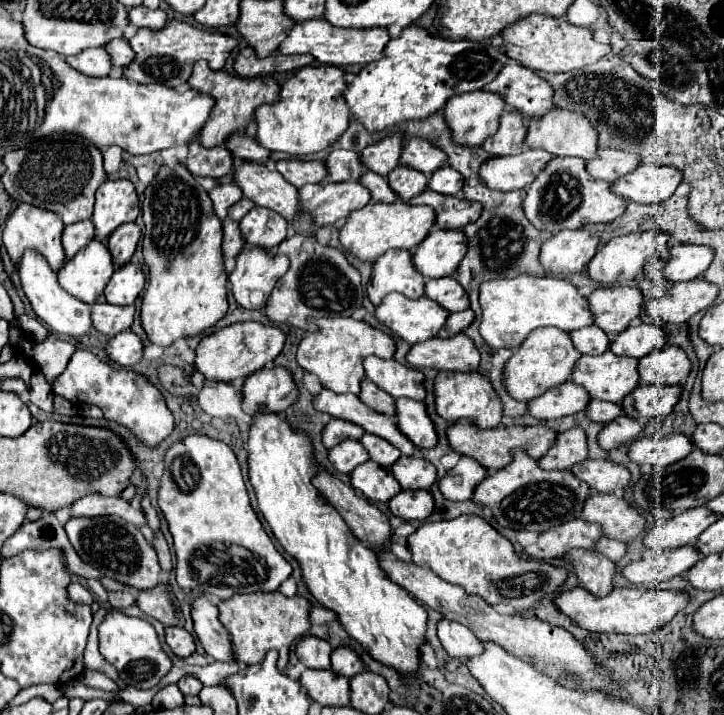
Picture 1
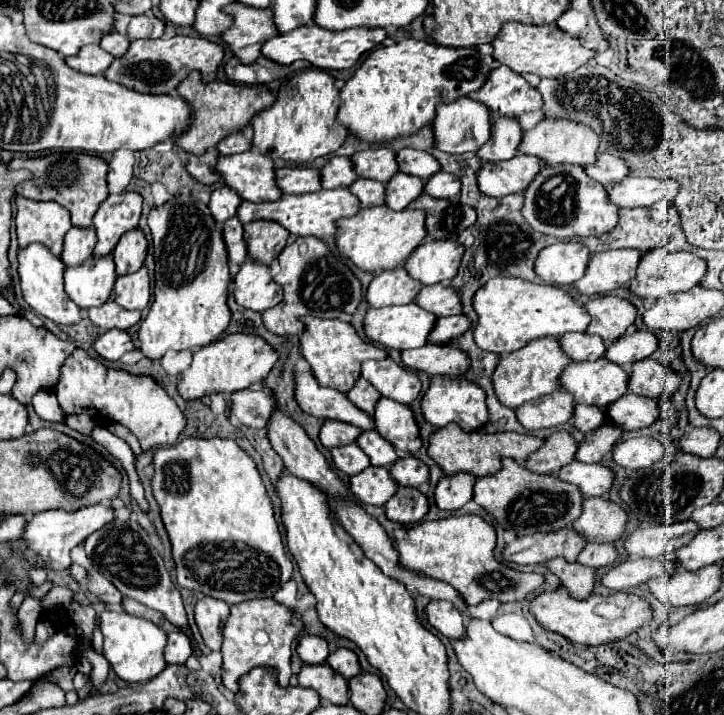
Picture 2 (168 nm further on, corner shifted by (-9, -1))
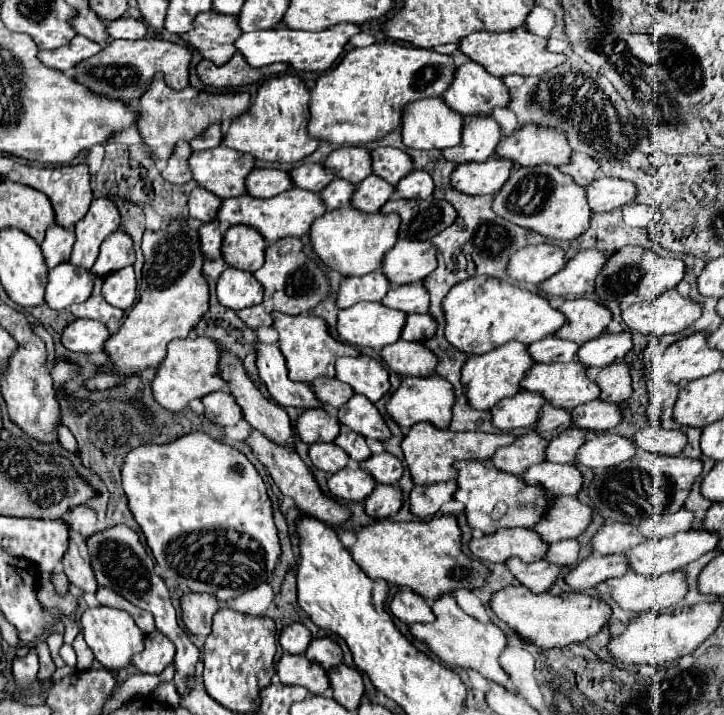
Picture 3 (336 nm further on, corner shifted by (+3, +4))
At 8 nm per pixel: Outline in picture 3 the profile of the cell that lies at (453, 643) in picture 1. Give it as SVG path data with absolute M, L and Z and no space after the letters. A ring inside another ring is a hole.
M404 587L390 601L390 611L404 623L434 621L432 607L424 601L424 597L418 597L418 593L412 593L412 589L404 589Z

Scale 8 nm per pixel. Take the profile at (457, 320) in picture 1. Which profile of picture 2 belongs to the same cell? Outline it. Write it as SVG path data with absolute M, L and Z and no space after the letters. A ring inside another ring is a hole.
M464 314L452 316L452 318L436 318L434 328L428 334L428 342L432 344L450 344L454 338L464 334L464 330L470 328L470 320L464 318Z

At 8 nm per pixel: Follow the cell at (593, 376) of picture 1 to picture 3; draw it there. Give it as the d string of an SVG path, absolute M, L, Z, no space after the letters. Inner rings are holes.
M580 361L570 363L538 363L534 365L524 381L520 383L526 391L538 391L546 397L548 403L562 409L574 409L592 399L600 397L596 381L586 373L586 367Z

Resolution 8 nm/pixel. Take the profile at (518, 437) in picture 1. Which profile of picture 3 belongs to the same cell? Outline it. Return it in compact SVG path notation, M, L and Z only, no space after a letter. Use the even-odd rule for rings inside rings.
M416 423L402 441L402 451L406 457L406 463L410 467L412 479L416 485L432 485L442 481L456 479L456 467L454 461L462 459L490 459L498 447L510 445L516 441L516 435L512 433L458 433L450 429L436 429L432 423Z

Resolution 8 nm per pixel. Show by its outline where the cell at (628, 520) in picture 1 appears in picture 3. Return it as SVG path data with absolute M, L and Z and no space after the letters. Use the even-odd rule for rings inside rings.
M562 495L552 501L552 509L534 527L534 531L540 533L544 541L556 543L562 539L576 539L580 533L588 529L590 523L592 523L592 509L574 495L566 497Z

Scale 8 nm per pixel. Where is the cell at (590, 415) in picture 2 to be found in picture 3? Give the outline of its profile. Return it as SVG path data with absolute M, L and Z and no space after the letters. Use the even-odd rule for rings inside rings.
M544 405L542 415L536 423L536 431L544 437L544 439L552 439L556 435L560 435L564 429L572 427L572 415L566 409L554 409L554 405Z

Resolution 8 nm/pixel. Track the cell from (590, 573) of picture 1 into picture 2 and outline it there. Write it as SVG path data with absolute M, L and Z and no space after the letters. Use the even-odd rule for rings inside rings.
M554 558L550 562L544 562L544 566L560 578L560 586L578 600L584 600L592 594L592 586L596 582L596 570L588 570L588 566L570 564L562 558Z

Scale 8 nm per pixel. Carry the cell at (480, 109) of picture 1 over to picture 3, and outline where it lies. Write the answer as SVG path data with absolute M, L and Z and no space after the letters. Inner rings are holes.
M442 97L412 101L404 109L402 117L402 141L412 149L448 149L460 143L462 115L450 109Z

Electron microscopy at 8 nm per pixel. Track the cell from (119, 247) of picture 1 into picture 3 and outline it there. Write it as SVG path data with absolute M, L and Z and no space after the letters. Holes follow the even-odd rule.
M118 229L108 239L104 239L104 243L100 245L100 255L90 271L94 275L106 277L106 275L110 275L126 265L132 265L132 263L134 263L132 237Z

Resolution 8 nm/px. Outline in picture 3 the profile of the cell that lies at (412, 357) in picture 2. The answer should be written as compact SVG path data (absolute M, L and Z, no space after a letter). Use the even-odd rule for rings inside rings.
M396 341L380 351L388 367L404 377L428 377L436 373L438 357L426 345Z

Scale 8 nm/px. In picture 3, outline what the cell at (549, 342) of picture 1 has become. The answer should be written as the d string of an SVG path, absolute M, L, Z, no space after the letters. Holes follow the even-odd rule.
M508 341L502 347L484 353L468 357L466 365L462 367L462 385L466 389L466 397L474 409L486 411L492 409L500 399L514 397L520 391L520 381L524 379L524 373L534 365L534 359L528 355L526 345L520 341Z

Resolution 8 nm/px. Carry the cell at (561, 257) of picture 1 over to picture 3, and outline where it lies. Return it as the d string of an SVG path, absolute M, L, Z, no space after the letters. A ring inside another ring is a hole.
M540 243L518 249L508 263L508 275L516 281L528 281L540 285L542 281L556 275L556 271L564 269L566 253L558 245Z

